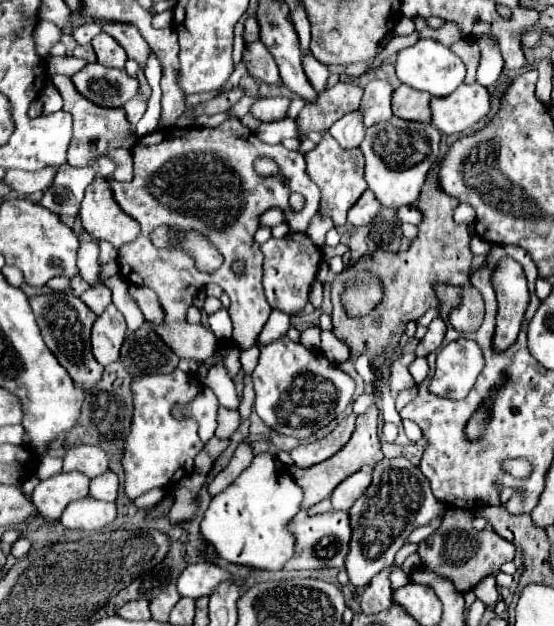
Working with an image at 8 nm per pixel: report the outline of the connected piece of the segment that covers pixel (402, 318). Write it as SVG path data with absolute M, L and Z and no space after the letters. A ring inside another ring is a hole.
M436 168L428 174L416 208L422 214L422 222L418 224L418 236L410 242L410 248L406 252L400 252L394 258L385 258L385 251L376 250L365 254L350 269L344 270L335 276L331 283L331 302L333 305L332 322L334 322L334 334L338 340L342 340L352 354L366 354L372 364L382 364L386 356L398 346L398 328L404 328L408 320L418 320L426 310L436 308L436 296L432 290L432 284L444 282L444 284L459 286L462 288L461 305L453 308L449 314L449 323L456 332L474 332L482 324L484 317L484 302L480 292L470 284L470 262L472 252L468 248L470 234L468 224L454 222L454 208L458 206L458 198L448 196L438 182ZM367 270L380 276L384 296L382 302L366 316L350 316L344 308L341 295L345 284L353 279L353 272Z

